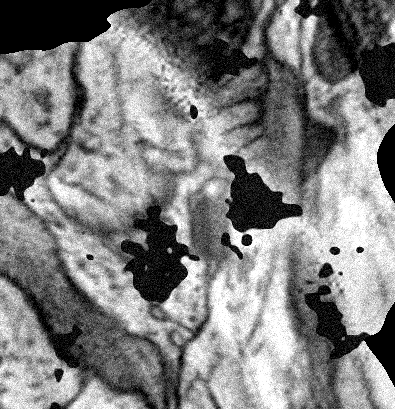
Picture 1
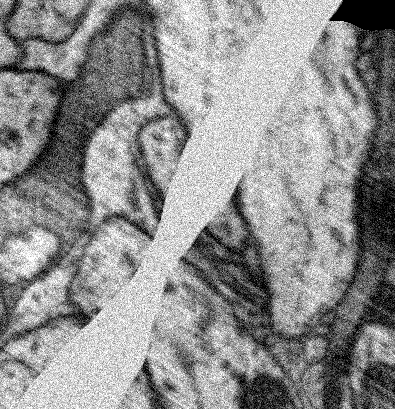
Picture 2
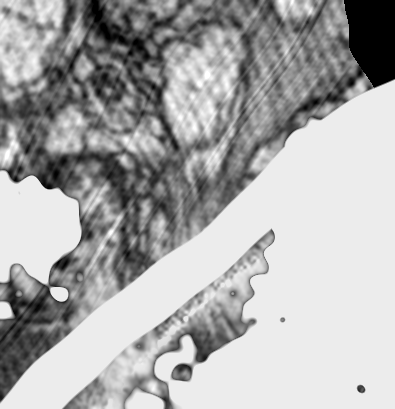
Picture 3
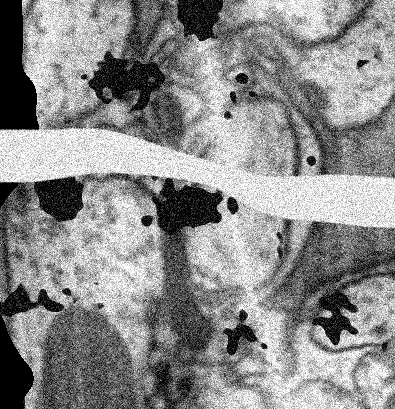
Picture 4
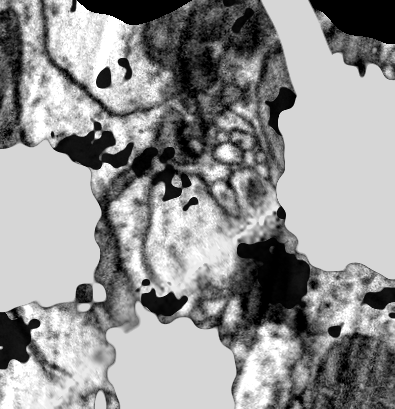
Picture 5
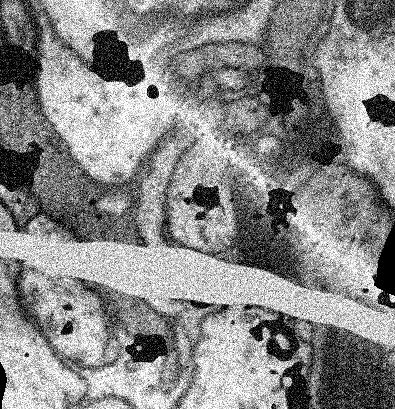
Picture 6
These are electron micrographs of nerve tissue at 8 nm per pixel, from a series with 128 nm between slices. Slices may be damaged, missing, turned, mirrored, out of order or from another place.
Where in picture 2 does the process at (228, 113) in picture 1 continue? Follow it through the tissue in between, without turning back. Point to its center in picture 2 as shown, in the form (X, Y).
(315, 349)

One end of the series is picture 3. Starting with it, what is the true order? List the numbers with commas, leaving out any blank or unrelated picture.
3, 4, 5, 6, 1, 2

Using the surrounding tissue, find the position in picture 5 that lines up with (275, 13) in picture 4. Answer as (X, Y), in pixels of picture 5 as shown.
(142, 72)

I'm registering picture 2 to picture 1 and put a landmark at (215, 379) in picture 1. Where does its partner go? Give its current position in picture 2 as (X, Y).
(201, 76)

